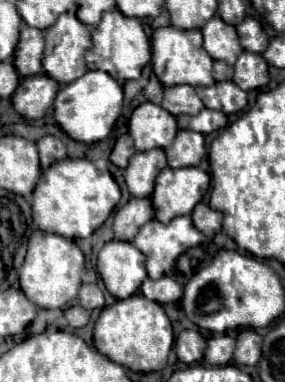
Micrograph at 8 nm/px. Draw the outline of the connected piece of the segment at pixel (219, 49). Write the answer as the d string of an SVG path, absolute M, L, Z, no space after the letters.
M213 16L201 28L201 32L205 38L205 50L209 52L209 56L213 60L221 60L225 64L235 64L235 60L243 52L235 26L223 22L219 16Z

